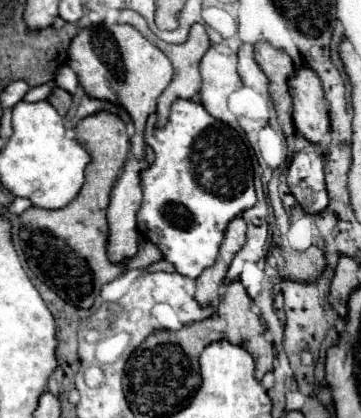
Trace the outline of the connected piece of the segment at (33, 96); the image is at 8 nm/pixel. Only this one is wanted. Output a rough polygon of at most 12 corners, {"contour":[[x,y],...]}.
{"contour":[[55,81],[31,88],[23,101],[46,100],[56,87]]}

